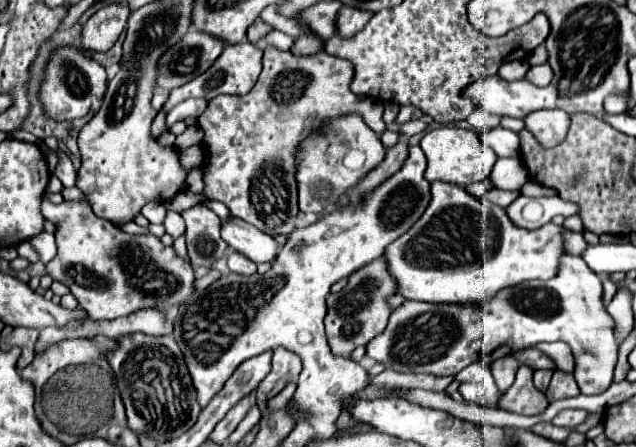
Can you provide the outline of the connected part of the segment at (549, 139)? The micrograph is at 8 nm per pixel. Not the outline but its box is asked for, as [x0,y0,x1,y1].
[525,110,569,146]

